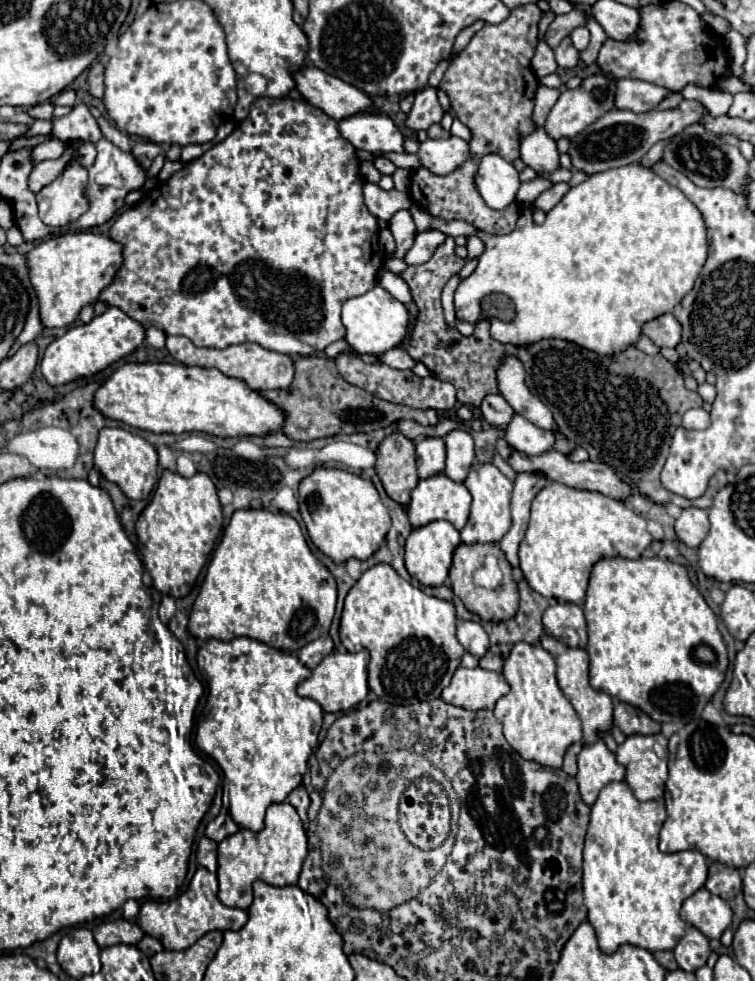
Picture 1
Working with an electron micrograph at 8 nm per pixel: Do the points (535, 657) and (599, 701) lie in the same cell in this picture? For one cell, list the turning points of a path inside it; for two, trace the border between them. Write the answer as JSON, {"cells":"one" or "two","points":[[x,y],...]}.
{"cells":"two","points":[[539,644],[556,660],[557,682],[562,693],[572,702],[580,718],[583,742]]}

